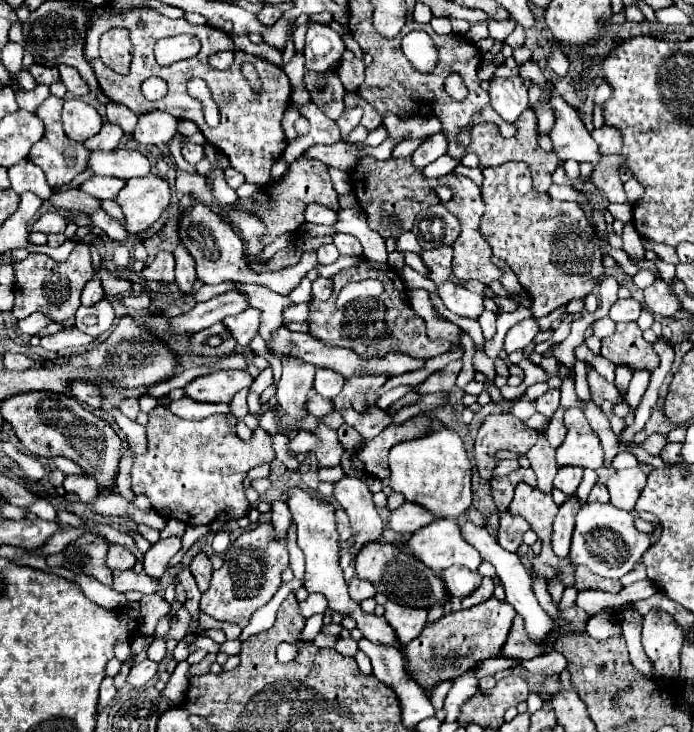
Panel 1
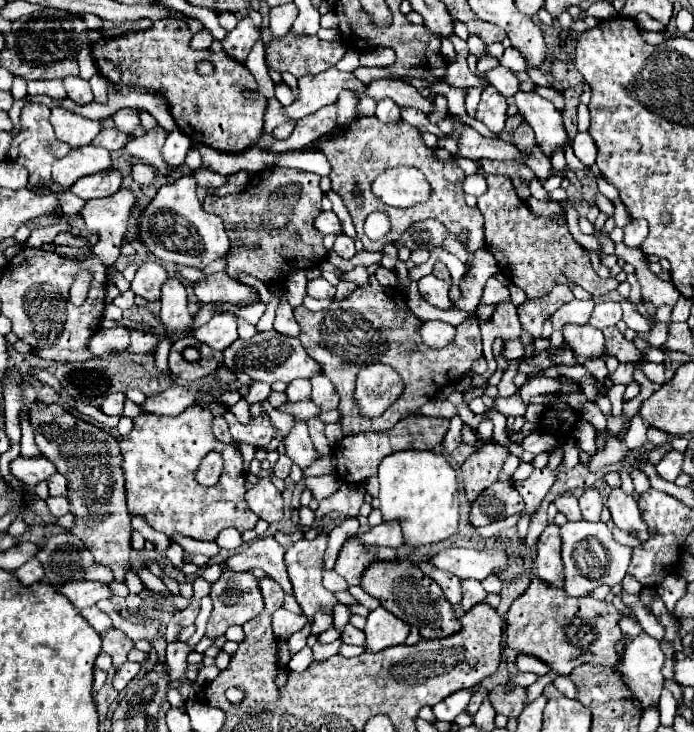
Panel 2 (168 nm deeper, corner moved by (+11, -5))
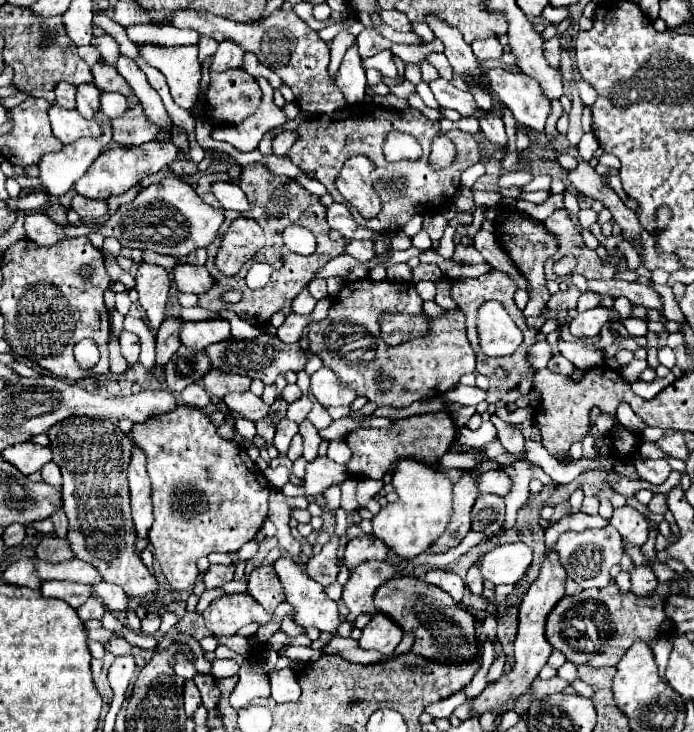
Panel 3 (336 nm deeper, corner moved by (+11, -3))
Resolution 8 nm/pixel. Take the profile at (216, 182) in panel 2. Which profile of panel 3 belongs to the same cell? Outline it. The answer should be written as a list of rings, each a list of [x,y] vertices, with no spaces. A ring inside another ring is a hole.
[[[176,160],[168,168],[174,174],[178,174],[178,176],[182,176],[182,174],[194,174],[196,172],[196,164],[192,160]]]

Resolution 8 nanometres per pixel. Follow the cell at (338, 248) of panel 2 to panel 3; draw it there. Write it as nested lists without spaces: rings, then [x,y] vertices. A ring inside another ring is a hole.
[[[352,240],[348,242],[348,250],[346,254],[354,256],[356,260],[360,262],[368,262],[376,256],[376,250],[374,250],[374,242],[362,242],[362,240]]]

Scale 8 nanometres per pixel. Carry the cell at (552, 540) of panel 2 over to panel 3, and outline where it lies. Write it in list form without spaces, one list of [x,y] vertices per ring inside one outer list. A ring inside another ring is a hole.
[[[552,552],[550,556],[546,556],[546,560],[544,560],[544,564],[540,568],[540,578],[530,586],[526,598],[520,604],[520,614],[518,614],[520,624],[518,624],[518,636],[514,640],[514,656],[516,656],[514,668],[510,672],[502,674],[500,680],[496,680],[490,686],[486,686],[484,692],[472,700],[472,710],[476,712],[476,716],[482,716],[488,710],[496,712],[496,714],[506,712],[506,702],[508,700],[518,700],[522,694],[526,694],[528,688],[530,688],[530,684],[536,680],[538,672],[548,662],[548,656],[552,654],[554,648],[546,640],[544,626],[546,626],[546,616],[550,614],[550,610],[566,594],[564,592],[564,578],[566,578],[564,568],[560,568],[560,564],[556,560],[556,552]]]

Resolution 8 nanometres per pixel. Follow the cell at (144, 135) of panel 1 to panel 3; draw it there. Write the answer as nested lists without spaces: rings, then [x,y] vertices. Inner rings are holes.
[[[102,92],[100,94],[100,110],[108,116],[108,118],[116,118],[120,114],[124,114],[124,110],[128,110],[128,102],[122,94],[118,92]]]

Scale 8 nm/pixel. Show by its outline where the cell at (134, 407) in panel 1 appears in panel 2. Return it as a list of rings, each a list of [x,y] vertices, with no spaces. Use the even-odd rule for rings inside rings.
[[[114,392],[114,394],[110,394],[106,400],[104,400],[104,404],[102,404],[102,412],[104,414],[108,414],[108,416],[122,416],[122,410],[124,410],[124,394],[122,392]]]

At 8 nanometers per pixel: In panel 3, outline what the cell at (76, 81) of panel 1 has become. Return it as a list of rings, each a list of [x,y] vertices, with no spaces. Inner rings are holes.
[[[84,84],[78,86],[76,92],[76,110],[86,118],[86,120],[96,120],[96,112],[98,112],[98,98],[100,98],[100,90],[94,84]]]

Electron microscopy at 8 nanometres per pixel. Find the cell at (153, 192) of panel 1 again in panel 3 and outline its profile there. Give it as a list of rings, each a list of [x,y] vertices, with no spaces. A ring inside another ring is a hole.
[[[74,196],[70,208],[82,216],[82,218],[96,218],[96,216],[106,216],[108,212],[108,204],[104,200],[88,200],[84,196]]]

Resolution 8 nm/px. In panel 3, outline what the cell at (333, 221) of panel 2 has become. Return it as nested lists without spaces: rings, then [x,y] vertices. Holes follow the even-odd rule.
[[[334,202],[330,208],[326,208],[326,220],[330,228],[338,230],[344,238],[350,238],[350,240],[376,240],[380,236],[378,232],[372,232],[370,228],[358,226],[346,204]]]

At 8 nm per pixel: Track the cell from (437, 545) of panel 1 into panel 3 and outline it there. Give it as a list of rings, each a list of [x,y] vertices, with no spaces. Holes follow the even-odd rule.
[[[502,544],[478,558],[482,576],[492,584],[516,584],[532,564],[532,548],[518,544]]]

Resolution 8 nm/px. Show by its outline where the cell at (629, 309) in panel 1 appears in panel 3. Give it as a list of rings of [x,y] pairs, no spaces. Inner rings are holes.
[[[592,308],[586,310],[582,314],[578,314],[576,318],[572,318],[570,322],[570,332],[574,338],[584,338],[584,336],[598,336],[602,326],[610,320],[610,316],[616,316],[614,310],[604,310],[604,308]]]

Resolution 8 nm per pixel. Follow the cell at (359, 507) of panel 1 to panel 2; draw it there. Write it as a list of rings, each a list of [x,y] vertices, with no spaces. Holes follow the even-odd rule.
[[[350,536],[336,558],[334,570],[348,582],[348,584],[360,584],[360,572],[372,562],[372,560],[394,560],[396,550],[382,548],[382,546],[366,546],[360,542],[360,536]]]

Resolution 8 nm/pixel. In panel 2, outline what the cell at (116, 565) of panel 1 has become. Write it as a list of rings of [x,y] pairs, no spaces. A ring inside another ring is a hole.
[[[92,564],[92,566],[86,570],[84,578],[86,578],[86,580],[98,580],[98,582],[110,584],[110,582],[114,580],[114,574],[112,574],[112,570],[110,570],[108,566],[104,566],[104,564]]]

